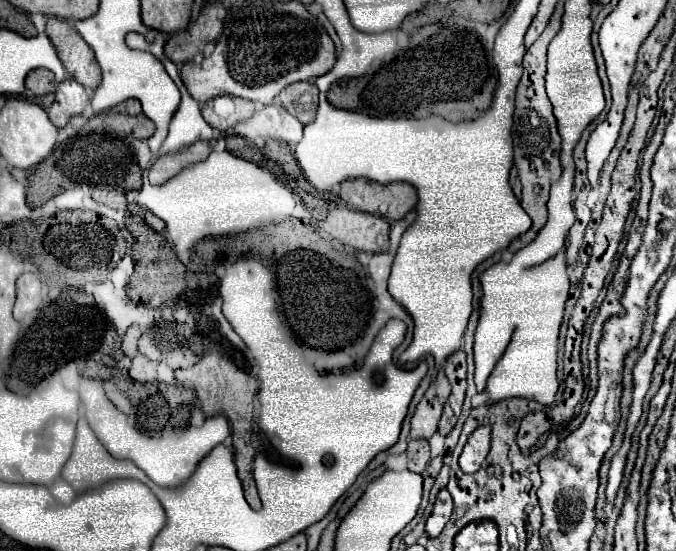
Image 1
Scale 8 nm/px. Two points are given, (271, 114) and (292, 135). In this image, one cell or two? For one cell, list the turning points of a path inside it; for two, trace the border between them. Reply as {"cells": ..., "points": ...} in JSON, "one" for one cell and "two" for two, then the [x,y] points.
{"cells":"one","points":[[279,127]]}

